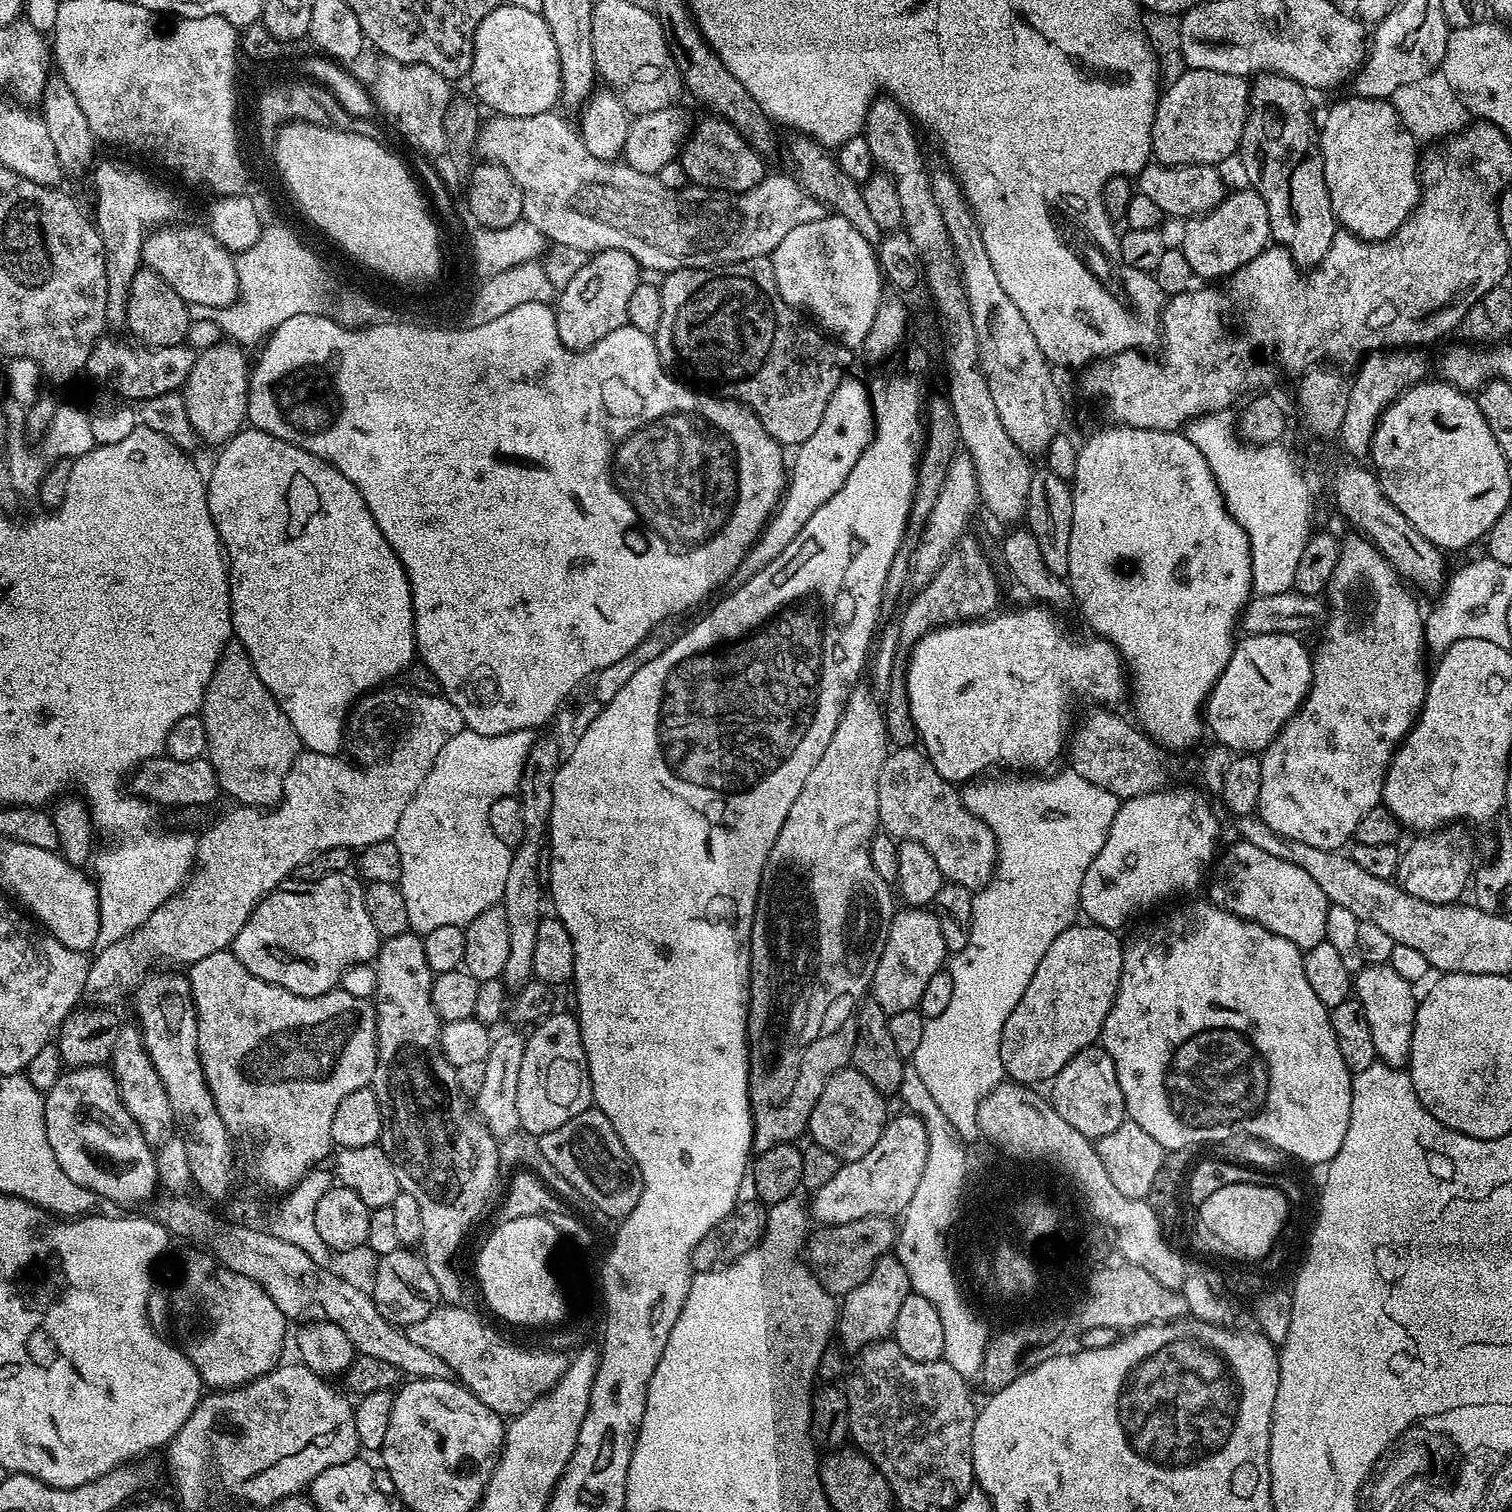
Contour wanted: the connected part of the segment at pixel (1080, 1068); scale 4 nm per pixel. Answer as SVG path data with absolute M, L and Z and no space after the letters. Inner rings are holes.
M1102 1046L1083 1048L1062 1070L1056 1079L1051 1081L1052 1096L1050 1103L1078 1134L1087 1136L1095 1142L1101 1140L1106 1134L1118 1130L1126 1119L1122 1086L1118 1086L1118 1070L1114 1070L1114 1058Z

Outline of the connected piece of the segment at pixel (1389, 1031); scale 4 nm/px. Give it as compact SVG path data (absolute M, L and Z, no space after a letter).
M1365 964L1354 976L1354 996L1362 1010L1366 1010L1366 1022L1370 1022L1370 1034L1374 1037L1377 1061L1392 1068L1404 1068L1412 1049L1412 1035L1416 1021L1417 989L1387 964Z

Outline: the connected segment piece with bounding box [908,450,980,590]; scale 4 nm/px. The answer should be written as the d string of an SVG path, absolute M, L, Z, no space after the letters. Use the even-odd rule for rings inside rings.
M960 450L948 463L948 469L944 475L944 481L940 487L938 498L934 502L934 510L930 510L928 521L922 525L924 532L916 549L910 552L908 561L908 584L913 589L919 590L942 566L942 562L948 557L948 551L955 546L961 536L965 535L968 519L975 514L980 504L980 487L978 486L978 474L974 470L974 462L967 452Z

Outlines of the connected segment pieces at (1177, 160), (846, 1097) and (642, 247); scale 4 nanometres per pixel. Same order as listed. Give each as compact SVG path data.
M1188 68L1176 82L1167 85L1156 103L1155 120L1152 123L1153 159L1164 165L1222 164L1240 147L1241 134L1247 120L1249 81L1238 75L1222 74L1221 71Z
M846 1067L835 1072L826 1082L818 1102L814 1102L814 1110L808 1119L807 1135L811 1143L830 1150L842 1162L862 1158L862 1154L870 1154L874 1142L882 1138L884 1125L890 1119L890 1111L884 1105L885 1093L874 1090L870 1086L870 1078L866 1078L854 1067Z
M553 110L542 114L530 114L529 116L492 114L489 115L488 121L485 119L479 125L479 132L476 134L475 155L481 161L500 164L510 174L510 178L514 178L518 190L522 190L523 219L536 227L545 241L577 247L579 250L584 250L589 254L605 252L606 250L622 250L626 254L630 254L641 269L649 267L667 274L676 272L680 268L718 268L722 264L733 264L750 258L768 256L778 246L778 242L782 242L782 238L786 234L790 234L790 230L794 230L794 226L806 226L806 222L819 220L822 215L821 205L788 174L785 174L785 176L765 175L764 180L758 182L758 186L750 186L750 190L745 192L723 192L722 190L699 186L667 188L662 186L659 175L642 174L623 162L609 162L602 158L594 158L594 154L590 154L590 150L586 150L586 146L581 142L579 131L573 125L571 128L558 113L559 111Z

